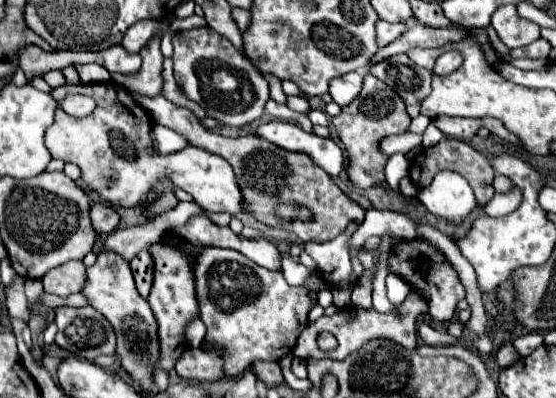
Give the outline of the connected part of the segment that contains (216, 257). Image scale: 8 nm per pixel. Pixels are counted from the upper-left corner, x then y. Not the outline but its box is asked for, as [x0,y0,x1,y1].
[176,242,314,378]

